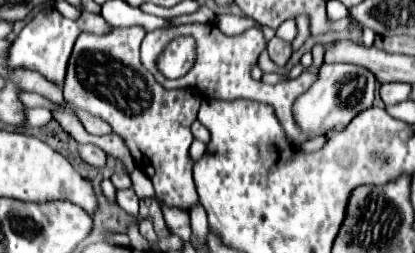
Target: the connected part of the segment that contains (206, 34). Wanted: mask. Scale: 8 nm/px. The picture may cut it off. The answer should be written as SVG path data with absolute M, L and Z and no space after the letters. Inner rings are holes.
M184 24L184 26L174 26L174 28L158 28L146 34L146 38L142 40L142 64L156 76L156 80L164 86L164 88L196 88L202 96L208 98L220 98L220 100L234 100L234 98L246 98L246 100L258 100L264 104L274 106L276 116L288 136L288 140L292 142L292 146L296 146L296 142L302 140L302 130L296 128L294 118L292 118L292 104L294 100L306 92L312 86L312 80L316 80L316 74L308 74L302 72L296 80L284 80L276 86L268 86L264 82L256 82L250 72L252 66L258 62L260 52L266 48L264 44L264 36L260 30L250 28L240 36L224 36L218 26L214 24ZM176 36L192 36L196 40L196 64L190 68L188 74L184 74L184 78L180 80L168 80L166 76L160 76L158 70L158 56L160 52L164 52L164 48L176 38Z

